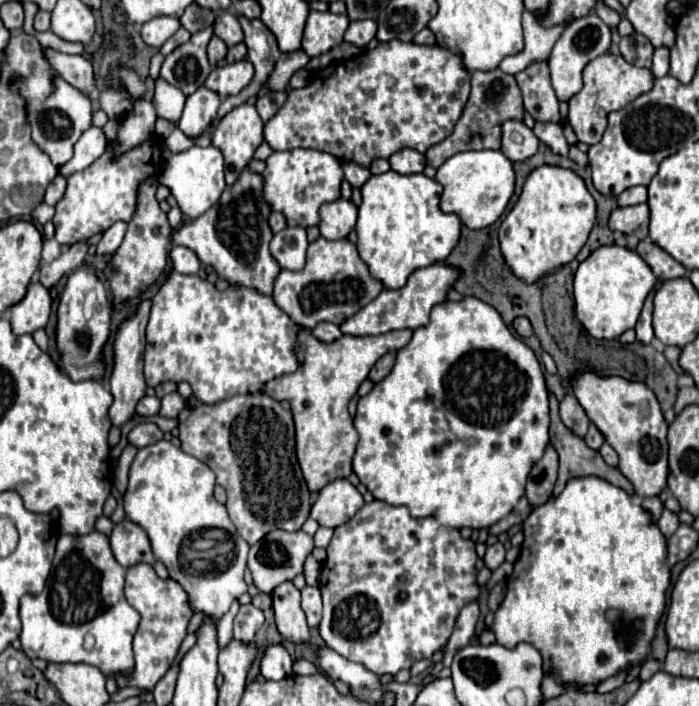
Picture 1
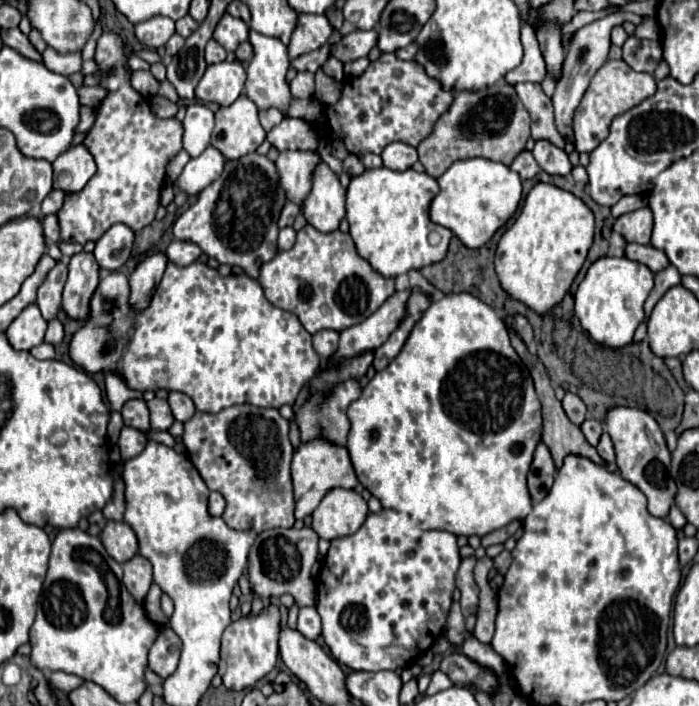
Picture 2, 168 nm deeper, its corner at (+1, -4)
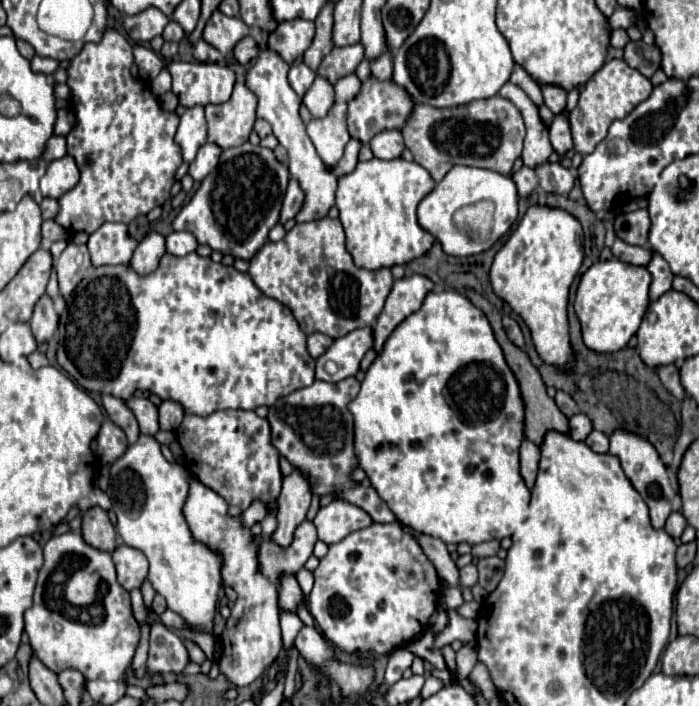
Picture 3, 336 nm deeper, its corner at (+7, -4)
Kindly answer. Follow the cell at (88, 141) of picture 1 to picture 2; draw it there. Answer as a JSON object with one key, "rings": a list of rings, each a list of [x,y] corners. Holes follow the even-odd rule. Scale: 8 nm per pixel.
{"rings":[[[82,143],[58,155],[52,167],[54,167],[54,189],[62,189],[64,193],[80,191],[96,171],[94,157],[90,155],[90,151],[86,151]]]}

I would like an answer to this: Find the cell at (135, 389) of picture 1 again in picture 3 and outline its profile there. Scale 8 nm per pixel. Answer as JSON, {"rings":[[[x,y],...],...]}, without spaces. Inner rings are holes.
{"rings":[[[148,233],[136,247],[134,255],[132,255],[132,261],[130,261],[130,267],[144,275],[144,273],[150,273],[158,267],[162,255],[166,253],[166,245],[164,245],[164,237],[160,233]]]}

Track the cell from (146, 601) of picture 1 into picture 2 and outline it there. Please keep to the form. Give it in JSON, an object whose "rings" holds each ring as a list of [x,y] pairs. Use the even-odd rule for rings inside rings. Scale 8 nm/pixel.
{"rings":[[[142,555],[132,557],[124,565],[124,585],[130,591],[130,595],[136,599],[136,603],[144,603],[144,597],[148,595],[148,589],[152,585],[152,567],[150,561]]]}

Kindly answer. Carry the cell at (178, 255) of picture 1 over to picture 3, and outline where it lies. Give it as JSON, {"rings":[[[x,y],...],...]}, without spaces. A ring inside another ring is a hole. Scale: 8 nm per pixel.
{"rings":[[[172,231],[168,237],[166,237],[166,251],[172,253],[172,255],[178,255],[178,257],[184,257],[192,251],[196,251],[198,247],[198,241],[192,233],[178,233],[178,231]]]}

